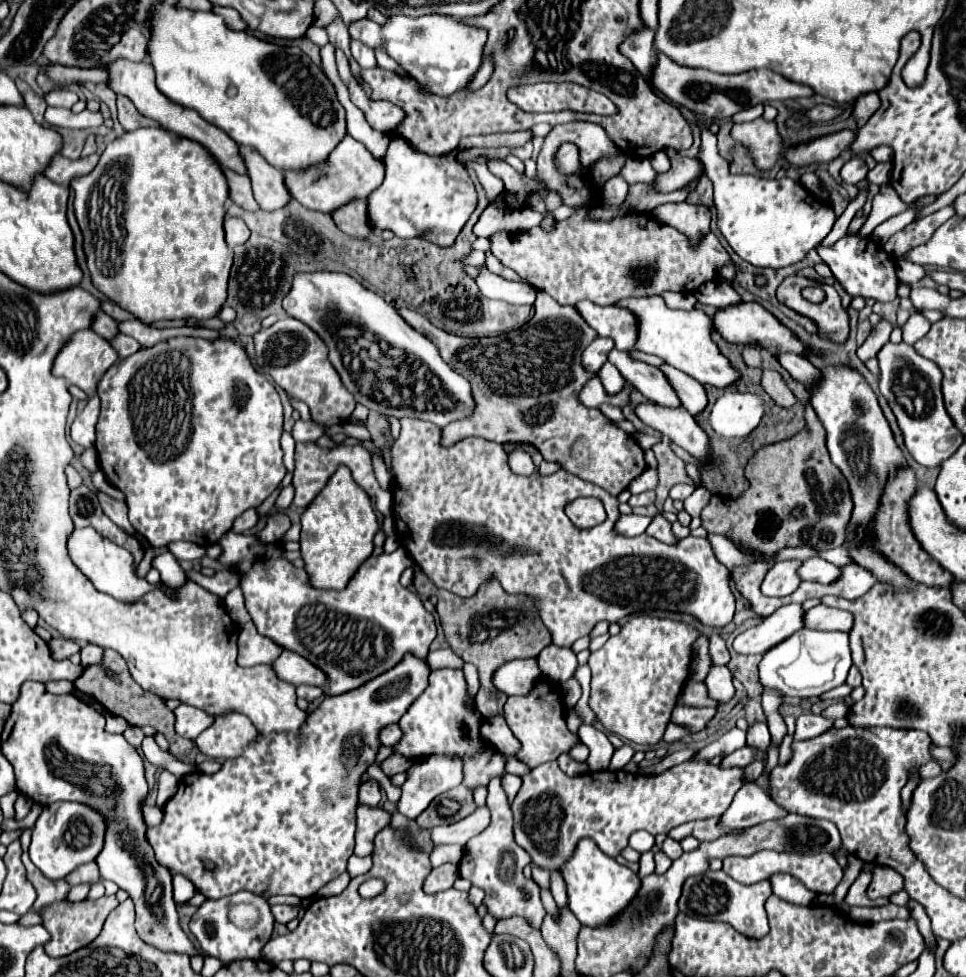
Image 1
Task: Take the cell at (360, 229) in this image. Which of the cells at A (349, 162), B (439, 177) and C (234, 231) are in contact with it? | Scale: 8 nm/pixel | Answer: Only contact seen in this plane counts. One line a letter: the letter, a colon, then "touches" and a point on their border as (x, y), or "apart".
A: touches (348, 203)
B: touches (368, 216)
C: apart

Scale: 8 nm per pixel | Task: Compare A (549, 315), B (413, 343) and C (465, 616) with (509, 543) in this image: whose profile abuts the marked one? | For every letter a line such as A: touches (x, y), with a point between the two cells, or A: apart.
A: touches (465, 438)
B: touches (422, 420)
C: touches (481, 586)

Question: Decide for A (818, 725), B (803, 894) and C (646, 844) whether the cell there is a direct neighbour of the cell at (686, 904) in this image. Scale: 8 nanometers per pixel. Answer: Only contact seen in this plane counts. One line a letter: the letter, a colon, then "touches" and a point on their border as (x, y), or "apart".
A: apart
B: touches (771, 887)
C: apart

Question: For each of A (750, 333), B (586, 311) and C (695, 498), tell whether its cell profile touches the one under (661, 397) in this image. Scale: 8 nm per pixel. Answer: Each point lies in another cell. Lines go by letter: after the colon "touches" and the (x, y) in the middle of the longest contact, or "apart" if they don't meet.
A: apart
B: touches (621, 350)
C: apart

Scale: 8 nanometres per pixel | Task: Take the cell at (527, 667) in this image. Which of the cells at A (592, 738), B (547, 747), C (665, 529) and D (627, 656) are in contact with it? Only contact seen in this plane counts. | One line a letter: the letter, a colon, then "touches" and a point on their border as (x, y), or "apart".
A: apart
B: touches (527, 692)
C: apart
D: apart

